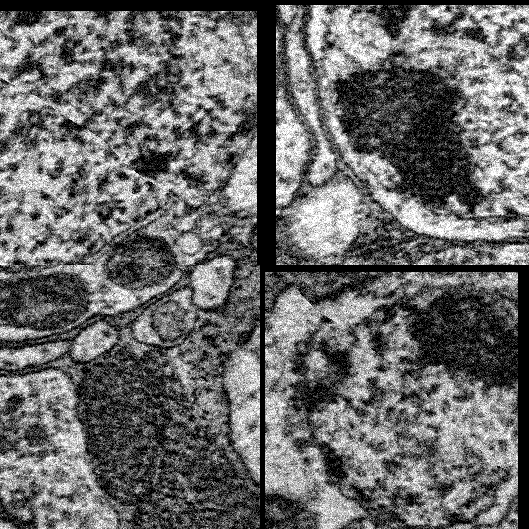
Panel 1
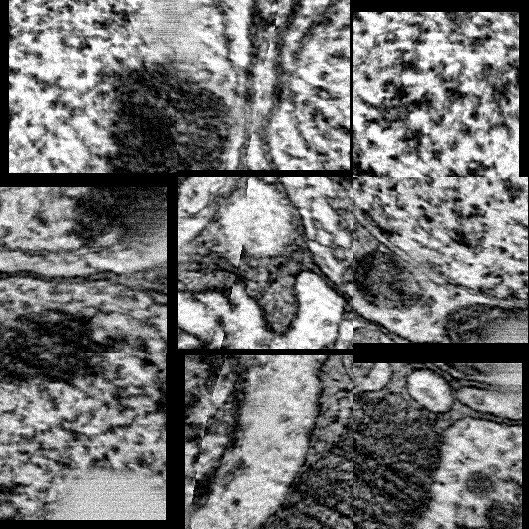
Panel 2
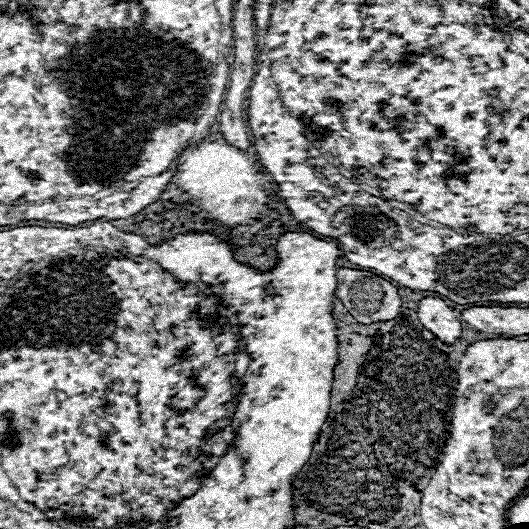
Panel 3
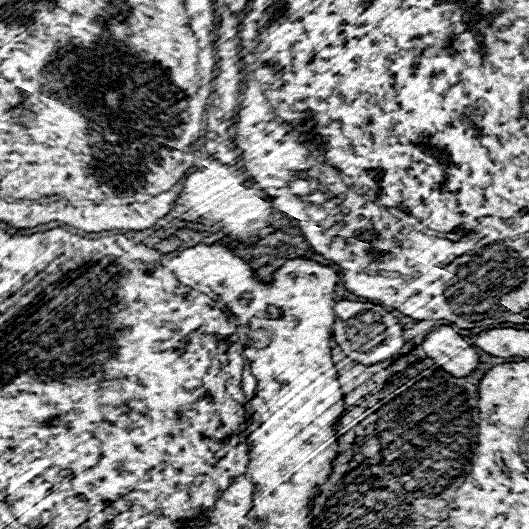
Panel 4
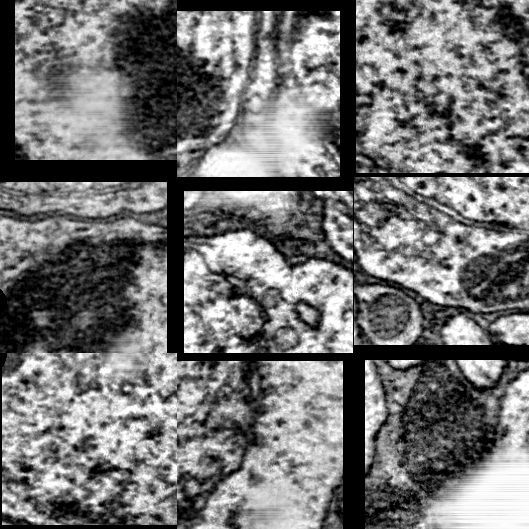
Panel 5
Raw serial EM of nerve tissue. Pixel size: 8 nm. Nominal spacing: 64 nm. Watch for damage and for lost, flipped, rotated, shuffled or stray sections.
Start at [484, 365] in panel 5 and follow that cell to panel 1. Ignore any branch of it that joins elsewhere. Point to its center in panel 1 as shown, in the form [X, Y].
[94, 341]

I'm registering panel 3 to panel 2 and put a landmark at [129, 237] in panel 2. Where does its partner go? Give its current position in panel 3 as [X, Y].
[114, 183]

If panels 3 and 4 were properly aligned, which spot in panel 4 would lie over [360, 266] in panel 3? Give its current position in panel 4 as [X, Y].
[361, 294]

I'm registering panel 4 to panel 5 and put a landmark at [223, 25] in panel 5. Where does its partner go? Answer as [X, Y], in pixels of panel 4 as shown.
[182, 39]

